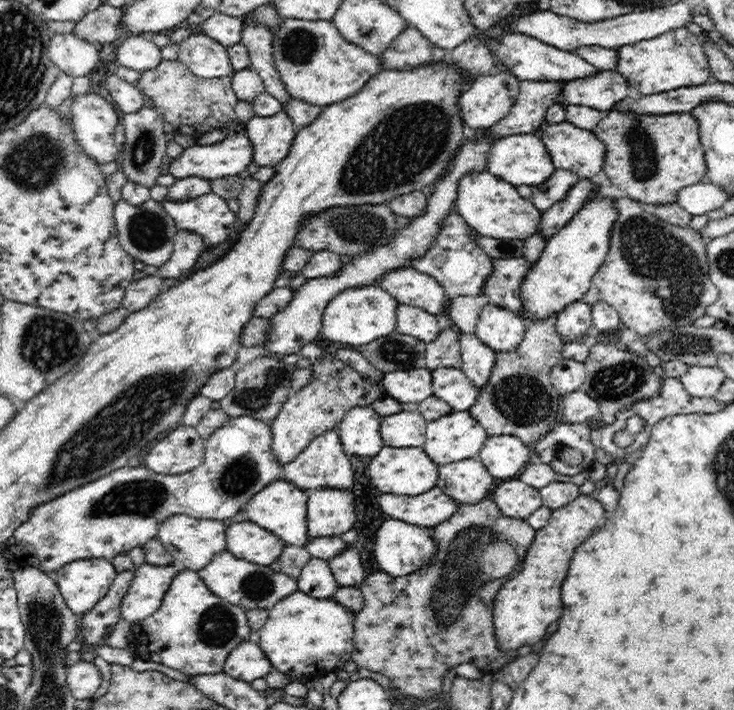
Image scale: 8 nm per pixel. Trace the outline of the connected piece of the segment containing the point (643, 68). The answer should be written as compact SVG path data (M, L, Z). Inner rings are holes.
M686 28L670 30L657 38L622 46L616 50L616 72L624 76L628 83L644 96L662 94L683 87L701 86L712 75L700 36L695 36Z

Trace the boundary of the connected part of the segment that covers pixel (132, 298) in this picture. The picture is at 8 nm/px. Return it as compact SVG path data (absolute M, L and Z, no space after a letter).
M146 275L130 283L125 291L122 306L131 313L146 308L162 293L162 280L160 275Z

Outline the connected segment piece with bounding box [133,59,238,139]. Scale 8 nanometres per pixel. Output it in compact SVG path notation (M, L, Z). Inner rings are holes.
M178 59L162 60L154 70L142 72L142 78L133 86L152 100L153 106L172 124L176 132L194 139L216 128L235 124L234 108L238 100L230 77L199 78Z

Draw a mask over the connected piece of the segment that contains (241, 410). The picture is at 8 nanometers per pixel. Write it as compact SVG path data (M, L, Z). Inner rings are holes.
M261 354L246 363L235 374L234 388L222 400L219 400L220 409L230 418L250 415L258 420L270 422L277 417L291 393L292 375L296 369L296 366L285 364L278 357Z

